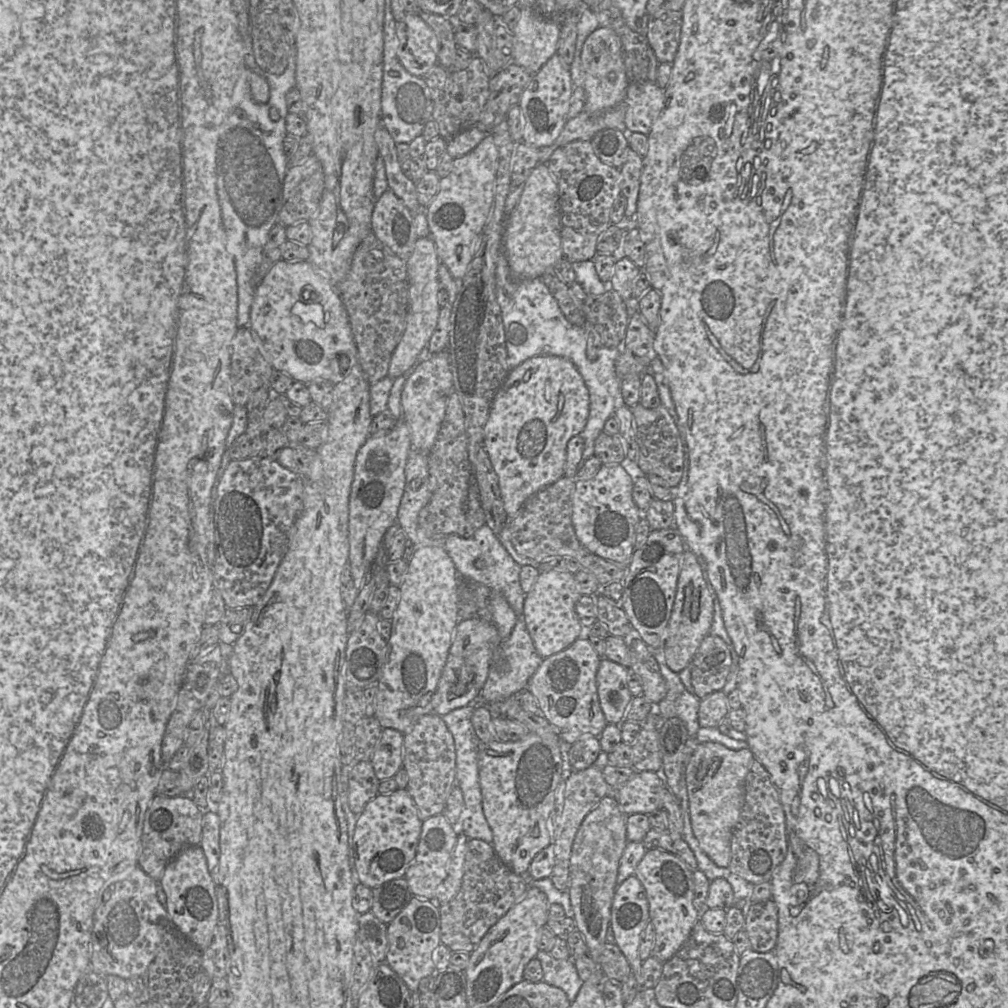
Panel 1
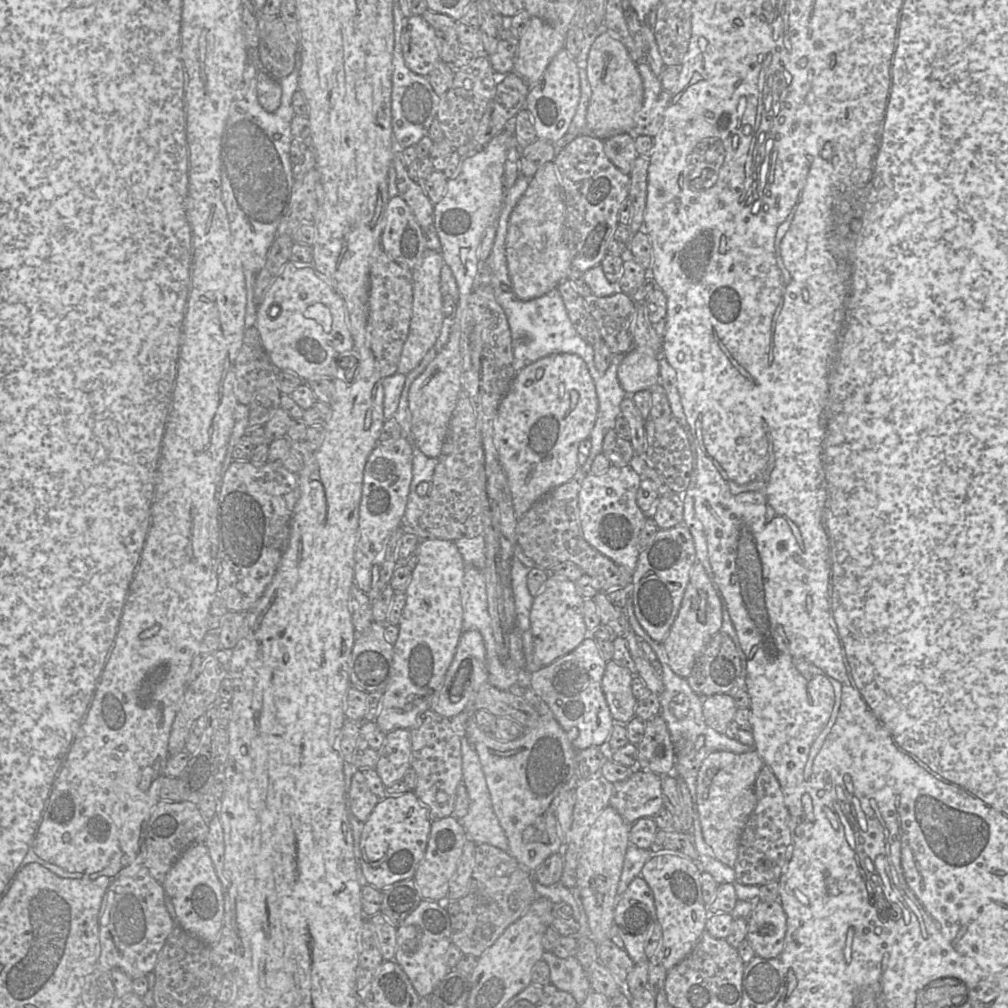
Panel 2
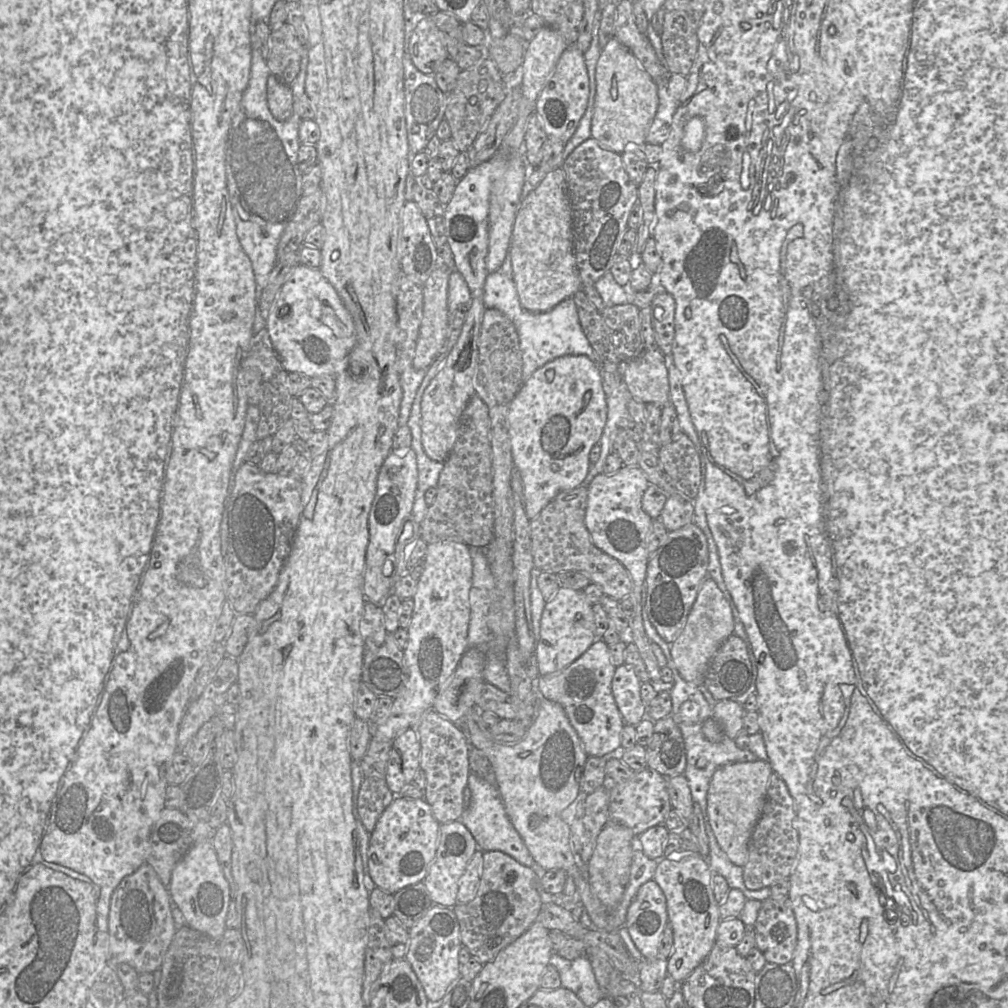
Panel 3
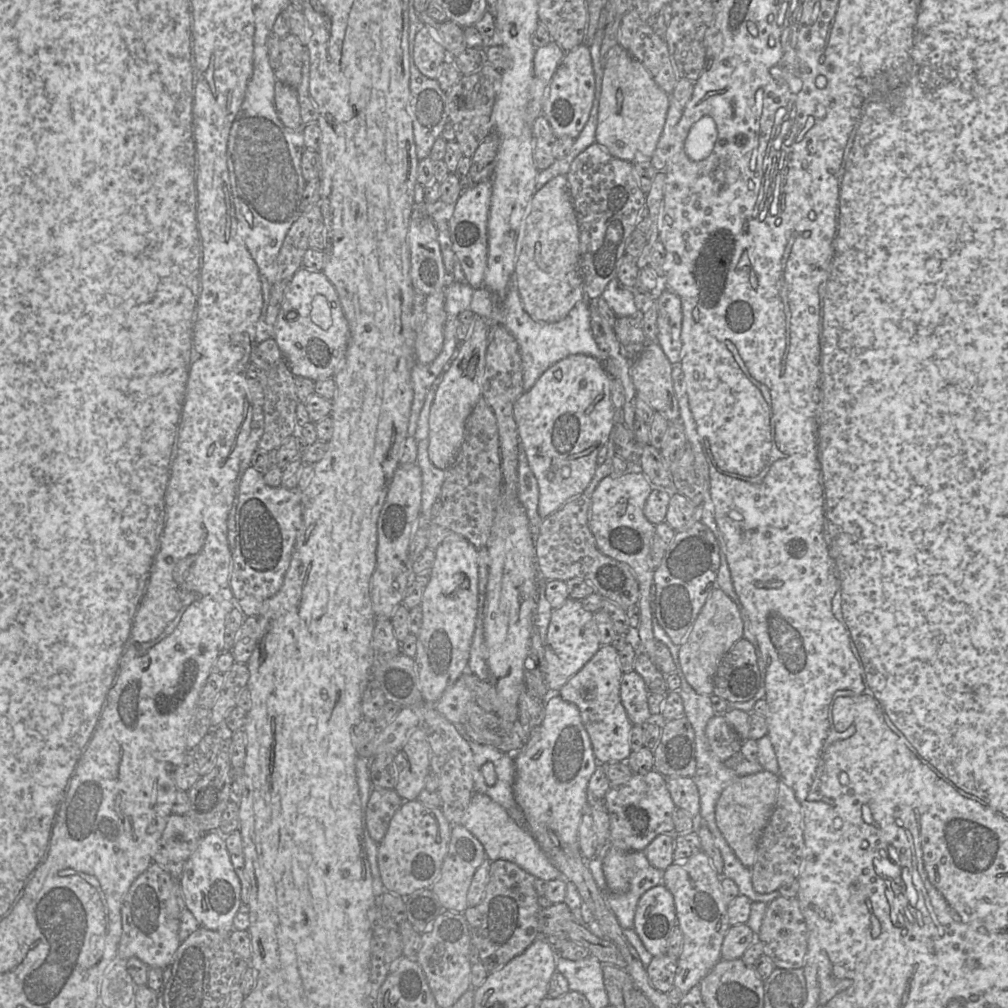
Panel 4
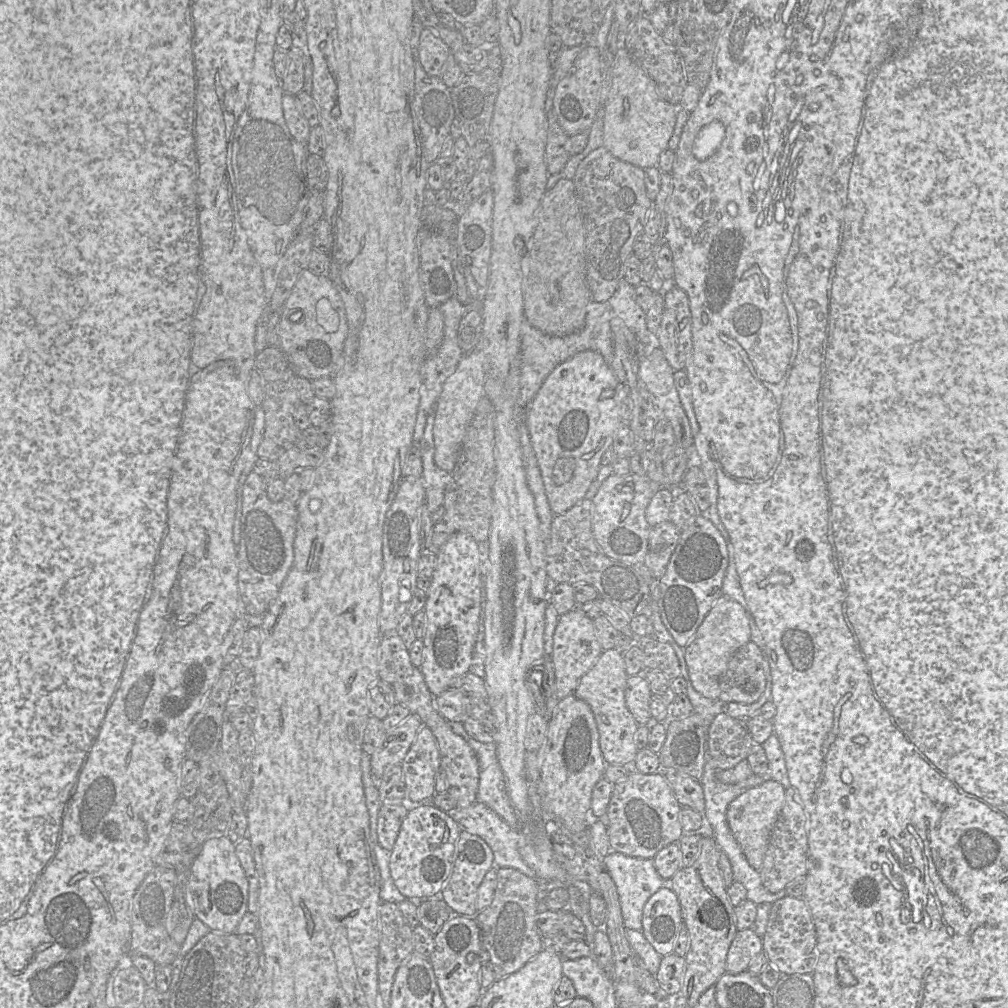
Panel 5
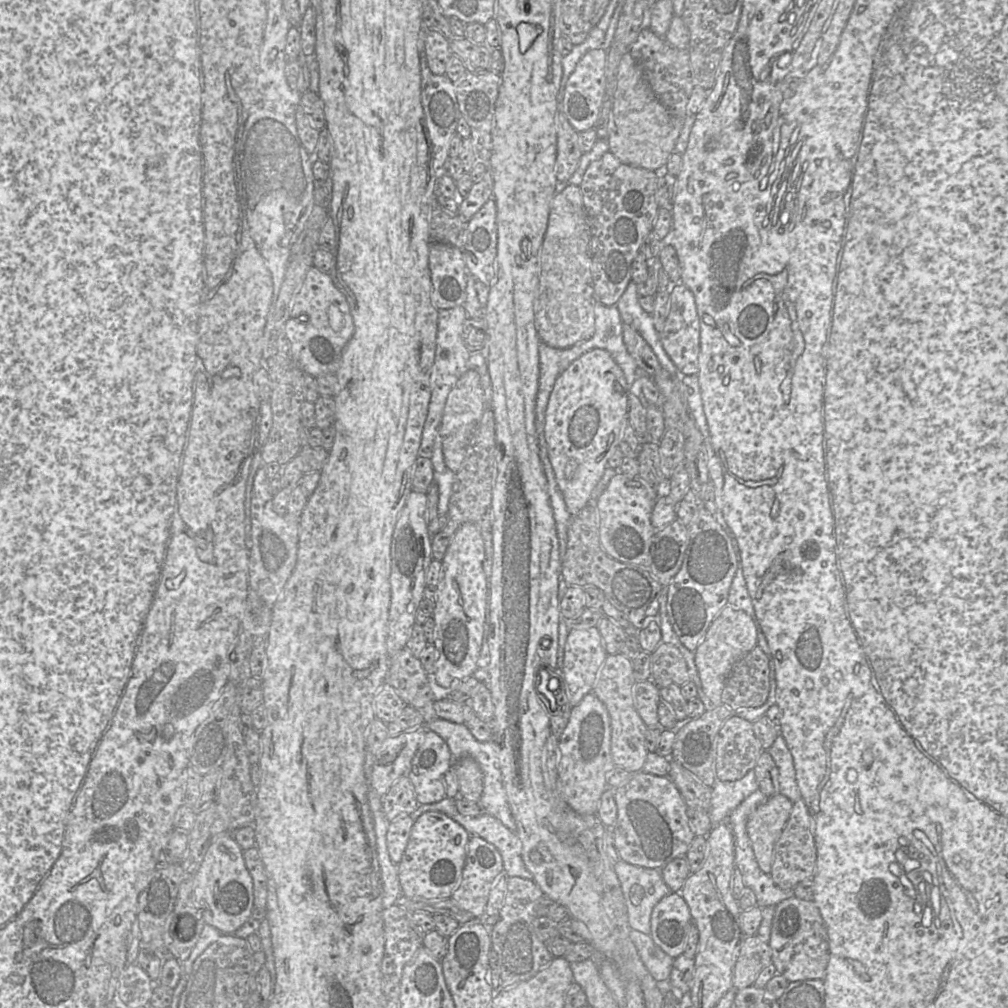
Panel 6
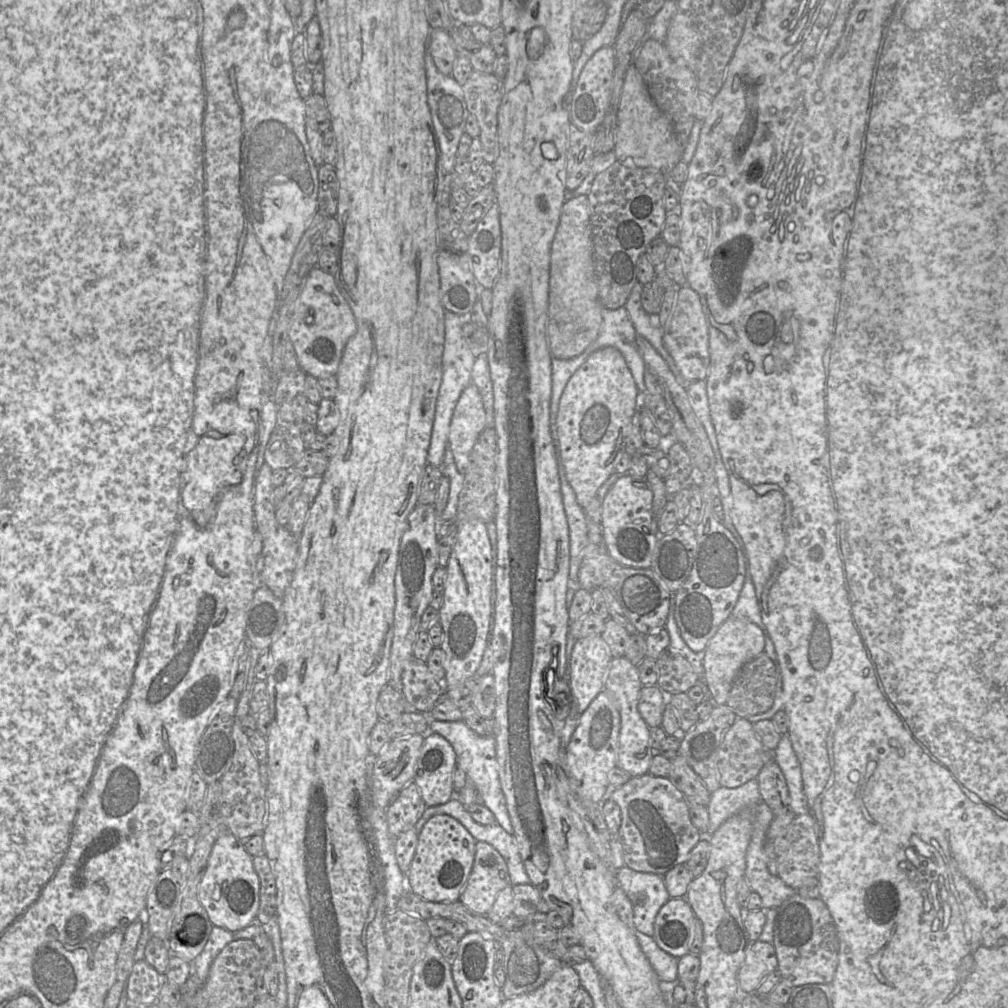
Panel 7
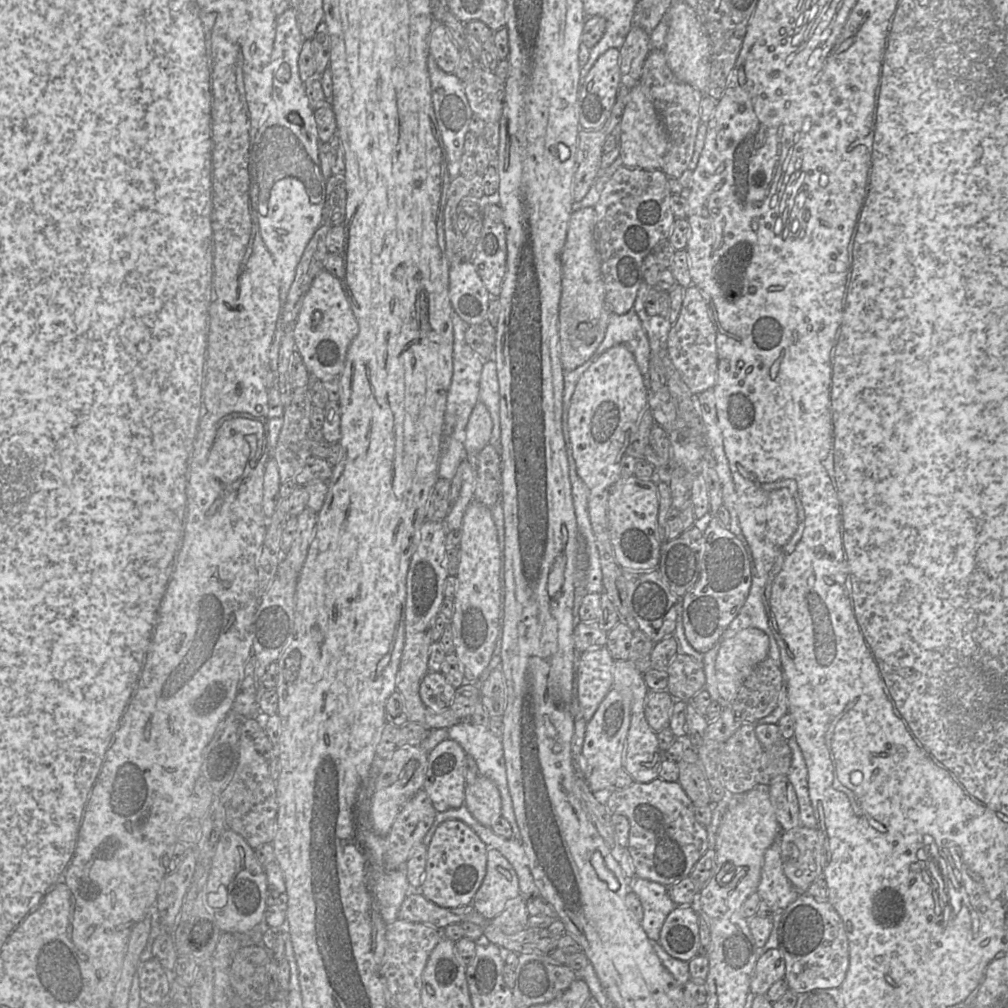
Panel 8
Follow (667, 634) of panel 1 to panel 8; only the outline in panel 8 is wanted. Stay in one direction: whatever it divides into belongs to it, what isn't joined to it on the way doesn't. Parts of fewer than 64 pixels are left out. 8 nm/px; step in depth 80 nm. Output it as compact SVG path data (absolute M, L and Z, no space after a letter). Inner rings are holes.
M745 628L718 645L715 678L718 692L731 703L754 667L768 657L768 636L757 628Z

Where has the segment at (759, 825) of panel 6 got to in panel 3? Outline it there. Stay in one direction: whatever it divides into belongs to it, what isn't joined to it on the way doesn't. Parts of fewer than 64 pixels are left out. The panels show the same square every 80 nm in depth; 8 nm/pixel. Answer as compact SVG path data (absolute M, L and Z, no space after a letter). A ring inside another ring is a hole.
M756 759L723 765L712 776L707 793L706 819L720 848L736 866L743 867L748 860L749 840L762 814L772 773L769 762Z

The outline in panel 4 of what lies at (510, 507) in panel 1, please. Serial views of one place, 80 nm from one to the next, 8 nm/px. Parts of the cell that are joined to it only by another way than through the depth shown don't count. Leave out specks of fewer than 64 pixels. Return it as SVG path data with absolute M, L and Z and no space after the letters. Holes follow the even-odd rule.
M574 354L550 366L531 389L514 404L520 446L539 487L538 512L542 519L561 508L568 500L584 493L598 466L598 453L609 441L614 428L615 407L611 399L612 377L603 363L589 355Z

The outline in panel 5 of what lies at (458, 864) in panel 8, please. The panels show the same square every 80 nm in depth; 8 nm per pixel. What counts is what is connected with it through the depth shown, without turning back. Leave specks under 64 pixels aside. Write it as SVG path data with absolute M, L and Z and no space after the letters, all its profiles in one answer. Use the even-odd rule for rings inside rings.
M422 803L409 810L390 851L389 867L397 890L408 900L438 897L449 881L456 858L456 844L462 829L442 809Z

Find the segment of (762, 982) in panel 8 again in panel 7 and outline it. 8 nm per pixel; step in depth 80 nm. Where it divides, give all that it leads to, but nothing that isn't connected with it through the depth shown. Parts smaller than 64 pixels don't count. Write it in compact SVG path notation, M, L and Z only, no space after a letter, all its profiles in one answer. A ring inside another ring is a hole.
M753 941L738 971L740 991L755 993L761 982L776 970L778 970L778 959L773 943Z

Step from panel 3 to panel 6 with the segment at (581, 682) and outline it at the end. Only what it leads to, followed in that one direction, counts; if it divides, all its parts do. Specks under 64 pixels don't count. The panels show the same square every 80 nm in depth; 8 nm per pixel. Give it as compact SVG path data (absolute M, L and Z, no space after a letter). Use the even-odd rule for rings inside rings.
M622 653L608 654L594 682L592 692L606 707L611 725L611 755L615 766L630 773L642 771L647 754L645 734L648 729L635 709L633 687L636 680L631 660Z

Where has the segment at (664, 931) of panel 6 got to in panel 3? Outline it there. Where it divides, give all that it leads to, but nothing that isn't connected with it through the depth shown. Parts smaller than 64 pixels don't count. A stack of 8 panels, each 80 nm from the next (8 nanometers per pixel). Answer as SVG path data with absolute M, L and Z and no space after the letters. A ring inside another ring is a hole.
M654 880L645 882L628 908L625 923L645 960L657 958L661 935L668 924L662 889Z

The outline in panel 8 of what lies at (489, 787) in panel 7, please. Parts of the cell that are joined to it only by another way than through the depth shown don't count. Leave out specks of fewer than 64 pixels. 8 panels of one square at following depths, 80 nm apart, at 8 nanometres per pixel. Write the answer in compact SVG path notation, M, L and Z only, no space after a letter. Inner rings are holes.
M461 721L449 727L448 738L460 744L466 755L474 758L479 776L489 778L497 786L502 801L502 817L509 822L513 839L521 842L508 790L501 738L494 735L488 727L476 726L469 721Z

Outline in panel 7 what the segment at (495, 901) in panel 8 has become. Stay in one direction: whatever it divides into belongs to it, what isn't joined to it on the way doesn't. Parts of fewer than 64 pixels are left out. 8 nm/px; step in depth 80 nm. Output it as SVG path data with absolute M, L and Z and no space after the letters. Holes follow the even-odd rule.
M477 841L471 874L459 902L470 910L487 915L498 893L511 885L507 864L490 844Z

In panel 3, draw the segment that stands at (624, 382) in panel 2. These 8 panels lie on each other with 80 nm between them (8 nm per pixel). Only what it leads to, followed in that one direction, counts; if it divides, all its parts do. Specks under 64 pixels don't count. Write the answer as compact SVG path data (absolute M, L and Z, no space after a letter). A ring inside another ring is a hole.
M644 348L634 359L624 362L622 378L632 397L663 407L670 403L665 355L658 348Z

